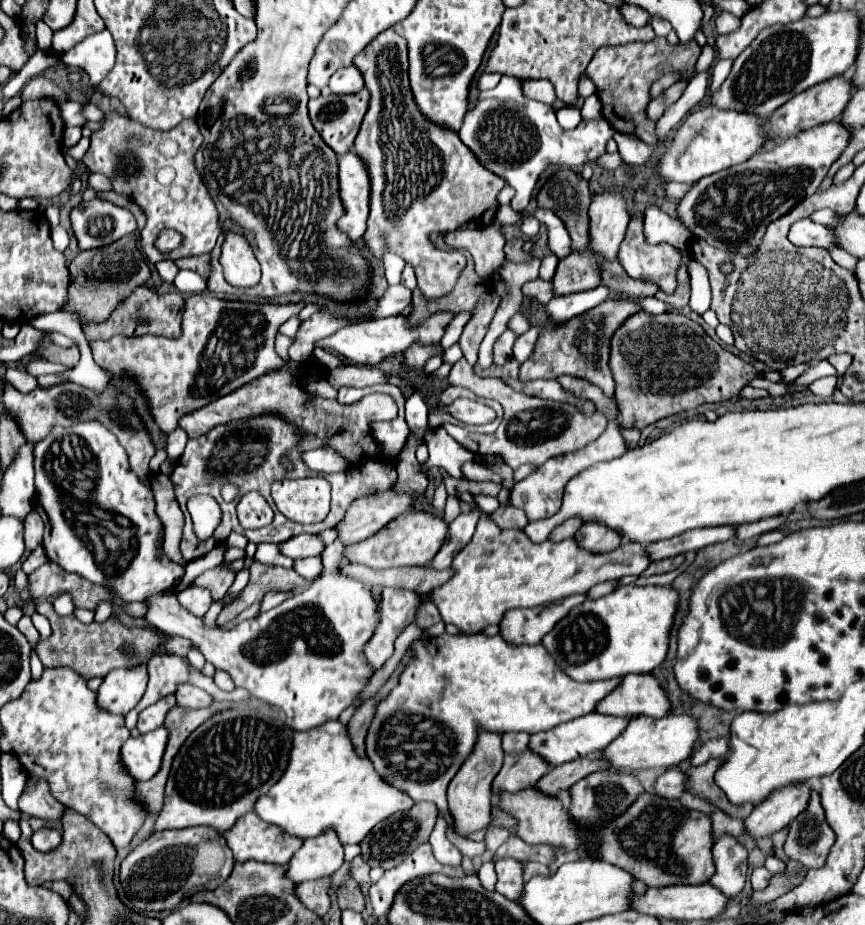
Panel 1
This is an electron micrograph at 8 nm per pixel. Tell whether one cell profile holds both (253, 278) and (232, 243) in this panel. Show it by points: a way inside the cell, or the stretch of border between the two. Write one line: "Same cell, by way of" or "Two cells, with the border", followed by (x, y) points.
Same cell, by way of (246, 257)

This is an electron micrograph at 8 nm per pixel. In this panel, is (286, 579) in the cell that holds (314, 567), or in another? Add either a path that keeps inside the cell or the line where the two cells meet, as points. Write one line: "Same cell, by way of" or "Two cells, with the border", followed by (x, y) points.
Two cells, with the border (294, 569), (302, 576), (302, 579), (312, 581)

